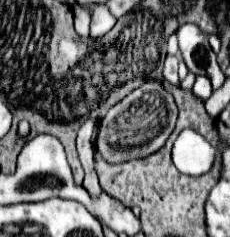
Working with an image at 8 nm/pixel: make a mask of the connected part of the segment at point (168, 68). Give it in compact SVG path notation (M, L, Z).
M167 40L167 55L164 61L164 79L173 85L178 85L178 66L180 62L180 54L179 54L179 47L178 53L176 55L168 55L168 40Z

